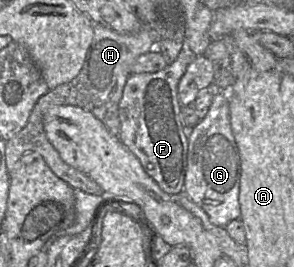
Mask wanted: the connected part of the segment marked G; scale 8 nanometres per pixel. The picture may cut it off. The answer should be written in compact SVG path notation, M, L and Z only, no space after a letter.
M216 91L205 117L188 132L187 167L184 180L184 191L187 196L205 211L212 224L219 227L225 227L231 220L240 218L241 212L239 204L241 160L231 129L229 97L227 91Z

